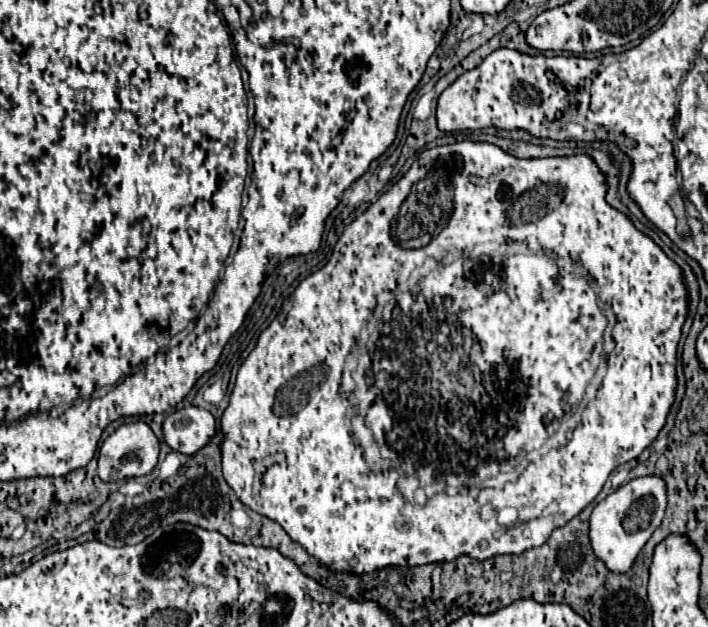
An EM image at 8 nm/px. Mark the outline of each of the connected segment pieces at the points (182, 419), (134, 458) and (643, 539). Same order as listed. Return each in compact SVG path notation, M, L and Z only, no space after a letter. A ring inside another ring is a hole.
M186 406L170 416L162 424L166 444L182 454L198 452L216 434L214 416L198 406Z
M130 422L130 424L122 424L116 432L112 432L100 452L98 452L98 476L104 482L116 482L116 480L124 480L124 478L136 478L136 476L144 476L150 474L158 462L158 438L154 436L152 428L146 422Z
M650 474L630 480L628 484L620 486L616 492L606 496L598 506L594 508L590 516L590 540L592 550L600 560L612 568L612 572L628 572L642 550L642 546L648 542L652 532L660 526L666 512L666 482L662 476Z

